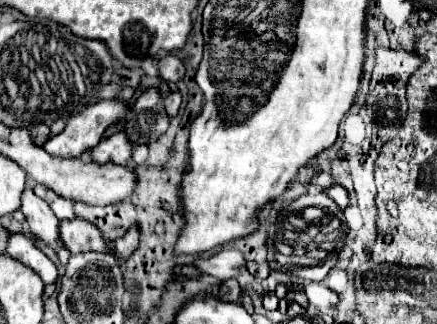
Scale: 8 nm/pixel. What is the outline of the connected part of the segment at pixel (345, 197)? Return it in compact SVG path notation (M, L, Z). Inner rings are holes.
M334 184L332 188L328 188L326 190L326 194L344 210L346 206L350 206L350 194L348 194L348 190L346 188L342 188L340 184Z

